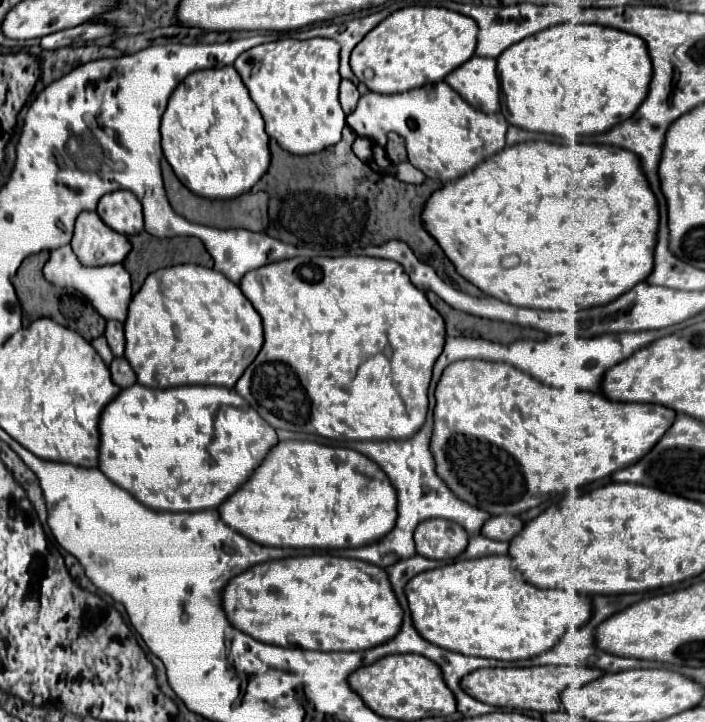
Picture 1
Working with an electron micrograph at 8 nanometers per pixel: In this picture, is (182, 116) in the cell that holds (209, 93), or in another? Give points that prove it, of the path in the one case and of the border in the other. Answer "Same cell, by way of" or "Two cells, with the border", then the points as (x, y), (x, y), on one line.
Same cell, by way of (199, 115)

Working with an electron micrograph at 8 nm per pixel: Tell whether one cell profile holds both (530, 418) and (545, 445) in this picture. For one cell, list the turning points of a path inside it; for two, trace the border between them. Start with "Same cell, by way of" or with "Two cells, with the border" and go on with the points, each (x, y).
Same cell, by way of (542, 432)

